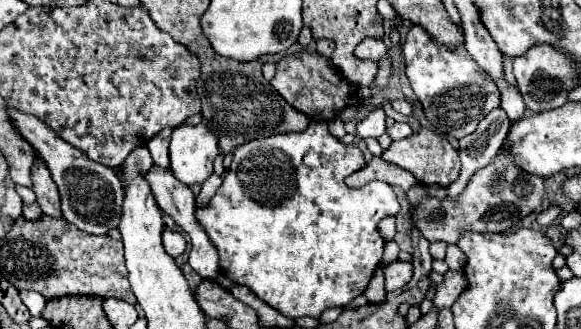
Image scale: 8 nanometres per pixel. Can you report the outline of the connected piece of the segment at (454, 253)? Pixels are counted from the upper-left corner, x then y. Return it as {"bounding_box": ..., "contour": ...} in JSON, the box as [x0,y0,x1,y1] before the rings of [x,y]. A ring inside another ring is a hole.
{"bounding_box":[445,244,467,270],"contour":[[[449,244],[447,246],[447,256],[445,256],[445,262],[451,270],[463,270],[465,262],[467,262],[467,256],[463,254],[463,250],[459,250],[457,244]]]}

